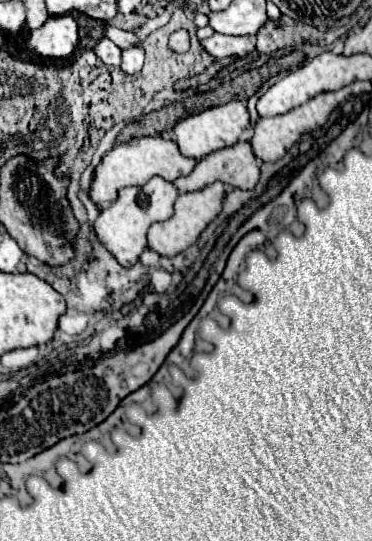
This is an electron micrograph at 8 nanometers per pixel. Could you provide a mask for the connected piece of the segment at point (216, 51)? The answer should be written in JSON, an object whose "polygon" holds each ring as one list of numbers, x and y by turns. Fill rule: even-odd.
{"polygon":[[214,33,210,39,204,39,202,45,216,59,222,59,222,57,246,57,256,47,256,35,234,37,234,35]]}

